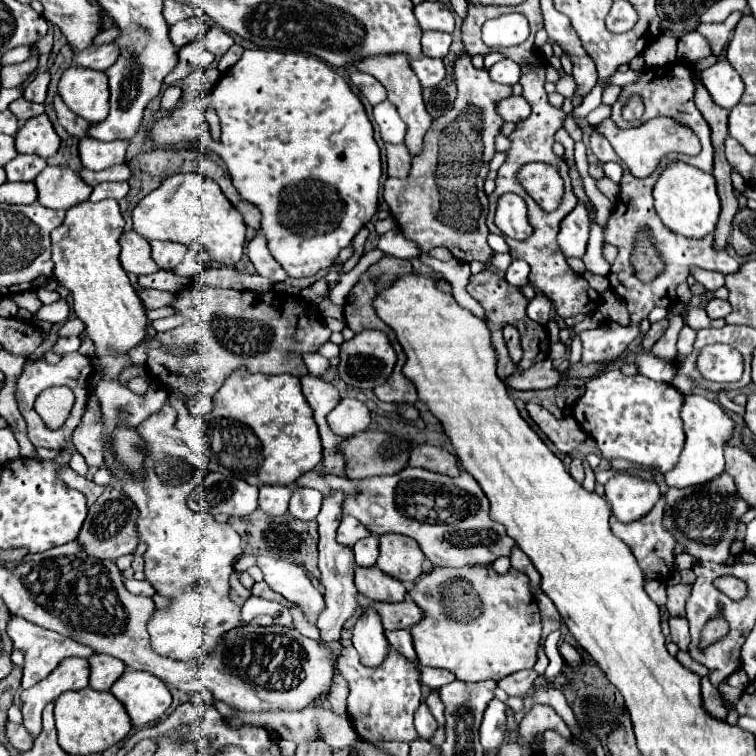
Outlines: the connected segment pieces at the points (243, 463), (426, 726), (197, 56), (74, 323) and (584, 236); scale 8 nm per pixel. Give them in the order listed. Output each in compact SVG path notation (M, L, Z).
M236 369L214 395L214 409L204 417L210 439L210 471L228 471L256 487L292 487L298 477L322 461L322 445L312 409L294 375L262 375Z
M422 703L422 705L416 709L414 727L416 727L416 731L418 731L418 737L422 737L422 739L432 739L434 731L438 729L438 723L436 723L434 715L430 713L430 709L426 707L426 703Z
M200 39L194 41L194 43L188 43L184 47L178 49L178 63L176 67L172 69L172 73L164 79L164 85L174 85L176 81L188 77L190 73L198 71L198 69L206 69L214 63L214 57L212 53L208 53L204 49L204 45L200 45Z
M79 318L67 320L59 329L60 337L79 336L86 329L86 325Z
M578 203L574 211L568 213L562 221L558 245L566 257L582 257L588 237L590 237L588 209L582 203Z

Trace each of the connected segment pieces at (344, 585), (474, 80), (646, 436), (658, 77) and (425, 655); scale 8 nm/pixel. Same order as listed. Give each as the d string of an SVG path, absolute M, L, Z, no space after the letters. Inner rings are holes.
M330 493L328 497L324 497L322 501L322 509L316 517L318 521L318 533L320 533L320 541L318 541L318 569L320 569L320 583L324 585L324 601L325 609L318 617L318 629L320 629L322 645L330 647L332 653L332 678L334 675L333 665L336 655L339 655L341 646L341 630L345 621L352 617L358 609L358 591L354 587L354 554L349 547L338 545L336 543L336 529L342 521L342 509L340 509L340 501L344 501L344 493Z
M464 51L454 61L454 79L458 87L458 97L454 101L452 111L432 121L432 127L428 129L424 137L422 153L412 159L412 169L408 179L404 183L398 183L398 179L388 179L384 183L382 197L388 203L388 209L394 221L398 223L402 235L408 241L414 241L420 247L422 255L434 247L446 247L462 263L480 261L486 267L490 267L494 251L490 249L486 241L490 231L486 227L488 195L484 193L484 181L490 171L488 163L496 153L494 141L500 135L500 129L504 125L504 119L496 113L496 105L498 101L512 95L512 87L492 81L488 75L488 69L476 69L472 65L472 57L468 57Z
M610 369L586 383L586 393L578 399L576 405L572 405L572 417L588 433L588 437L596 441L598 449L606 459L622 457L628 461L654 467L660 473L666 473L676 465L684 445L684 431L682 431L682 419L680 419L682 403L684 403L684 395L668 383L658 383L644 375L626 377L620 369Z
M674 63L674 65L666 65L666 67L656 67L656 69L648 69L636 83L630 83L624 87L624 91L620 93L618 101L612 105L612 119L614 123L620 127L620 129L628 129L632 125L640 125L652 117L658 117L658 115L668 115L668 117L674 117L678 119L680 123L688 125L694 129L694 133L698 135L700 143L702 143L702 151L698 155L692 157L692 165L694 167L700 167L704 171L712 171L712 145L710 145L710 127L708 123L704 121L704 117L700 115L700 111L696 109L694 105L694 83L692 83L692 77L690 77L690 71L686 65L680 65L680 63ZM632 95L640 95L642 101L644 101L644 115L640 117L640 121L624 121L622 117L622 107L626 105L628 97Z
M466 565L464 569L434 567L428 575L416 581L408 595L424 613L424 617L412 627L414 649L420 665L450 669L460 681L500 681L506 675L534 667L538 641L542 637L542 617L530 581L518 569L508 569L508 573L500 575L492 565Z

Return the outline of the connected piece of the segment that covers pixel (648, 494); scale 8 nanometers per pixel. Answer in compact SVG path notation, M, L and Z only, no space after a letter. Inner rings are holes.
M616 473L606 485L606 499L618 521L630 523L644 517L660 497L660 489L654 481Z

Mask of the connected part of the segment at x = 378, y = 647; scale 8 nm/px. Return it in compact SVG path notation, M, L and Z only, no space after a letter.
M368 609L364 615L360 615L354 635L352 635L352 645L360 655L360 661L368 667L380 665L384 657L388 657L388 641L384 635L384 627L380 617Z

